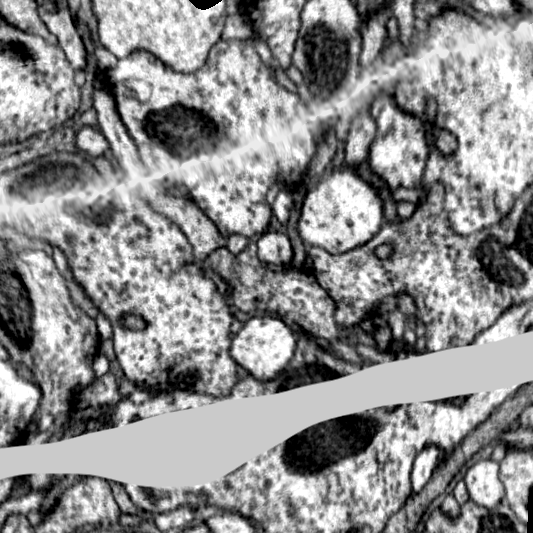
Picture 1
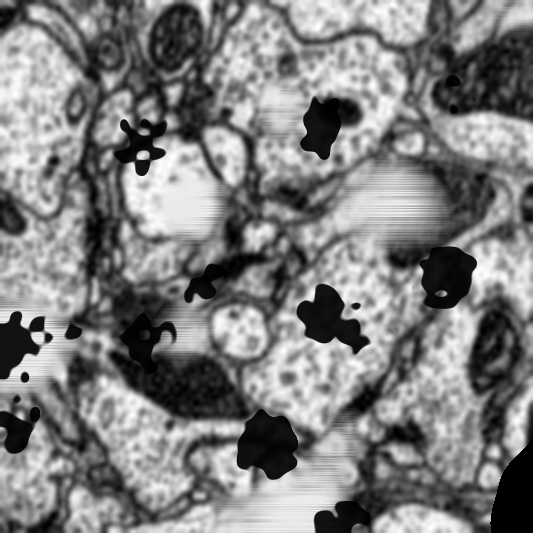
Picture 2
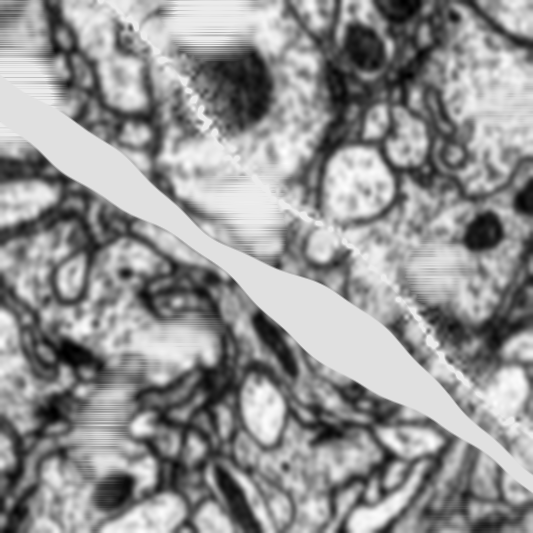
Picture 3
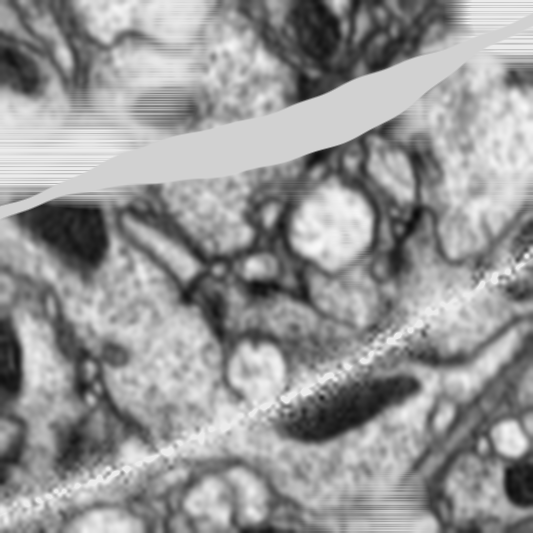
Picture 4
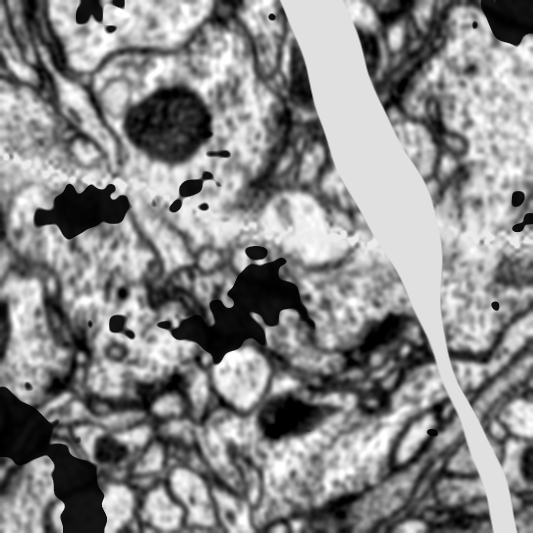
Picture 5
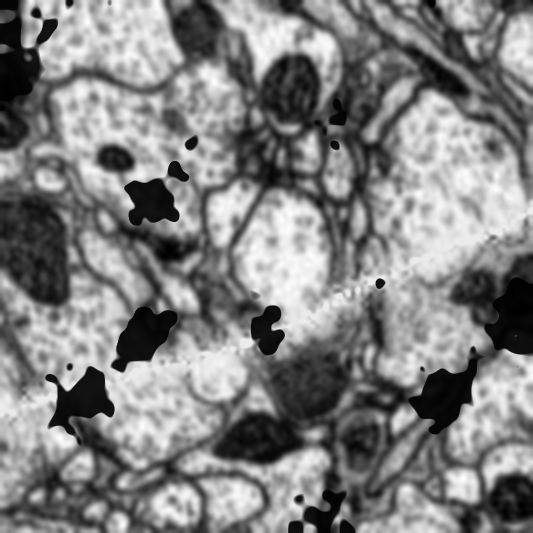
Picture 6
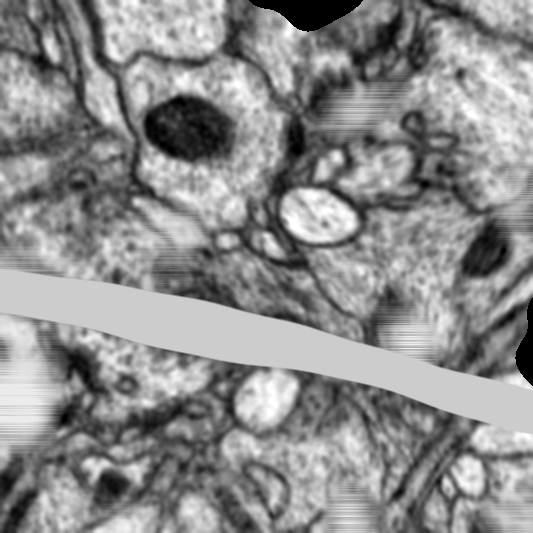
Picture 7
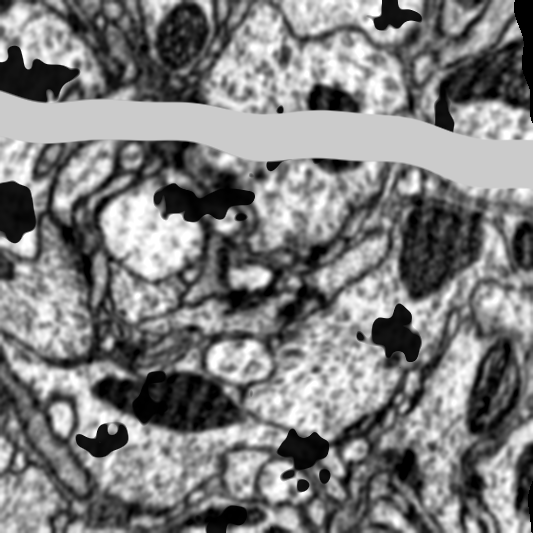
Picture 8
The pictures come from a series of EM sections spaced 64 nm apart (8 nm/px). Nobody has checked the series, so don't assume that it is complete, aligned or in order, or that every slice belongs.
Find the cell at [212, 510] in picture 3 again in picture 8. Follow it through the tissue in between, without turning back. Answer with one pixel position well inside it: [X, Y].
[241, 465]

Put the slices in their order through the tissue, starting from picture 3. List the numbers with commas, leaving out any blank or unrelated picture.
3, 7, 5, 1, 4, 8, 2, 6

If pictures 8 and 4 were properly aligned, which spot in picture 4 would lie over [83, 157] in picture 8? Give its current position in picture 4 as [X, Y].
[393, 150]

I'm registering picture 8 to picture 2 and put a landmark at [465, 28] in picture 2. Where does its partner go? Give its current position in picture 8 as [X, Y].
[469, 33]

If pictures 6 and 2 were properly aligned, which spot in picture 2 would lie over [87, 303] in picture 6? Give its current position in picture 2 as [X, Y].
[362, 264]

